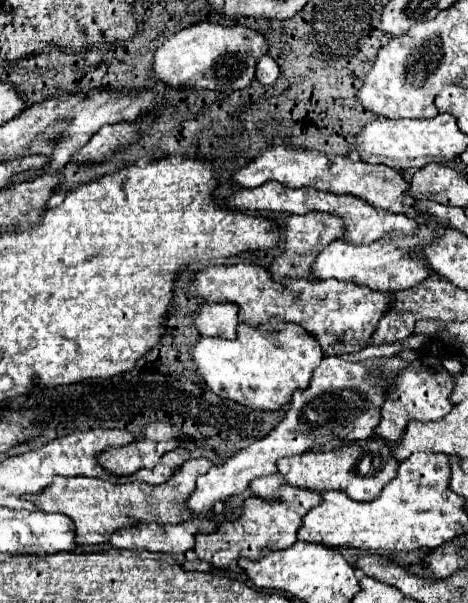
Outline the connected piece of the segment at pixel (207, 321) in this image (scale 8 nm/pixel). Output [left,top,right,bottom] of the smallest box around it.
[194,304,240,340]

